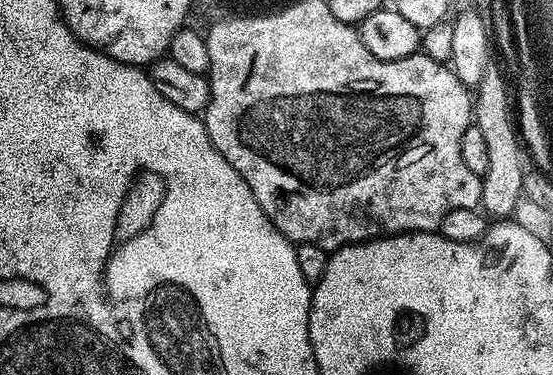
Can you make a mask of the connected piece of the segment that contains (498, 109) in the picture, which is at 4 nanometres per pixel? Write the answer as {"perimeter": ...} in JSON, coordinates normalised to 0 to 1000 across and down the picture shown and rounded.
{"perimeter":[[[866,245],[855,256],[855,328],[877,365],[884,400],[884,443],[872,469],[872,563],[888,581],[917,581],[929,568],[926,544],[939,515],[939,437],[948,427],[949,395],[928,317],[928,256],[922,245]]]}

